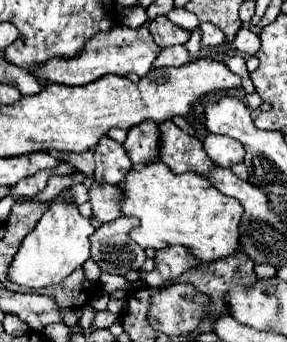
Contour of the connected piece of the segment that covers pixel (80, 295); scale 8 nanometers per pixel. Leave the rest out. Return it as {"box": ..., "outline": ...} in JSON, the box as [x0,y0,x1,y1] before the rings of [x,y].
{"box":[36,268,98,308],"outline":[[[80,268],[80,270],[74,270],[64,282],[41,288],[36,290],[36,292],[54,298],[56,303],[60,304],[62,308],[72,308],[72,306],[74,306],[74,308],[80,308],[80,306],[84,306],[92,296],[96,296],[98,288],[92,288],[92,284],[88,284],[88,282],[84,280],[82,268]]]}

